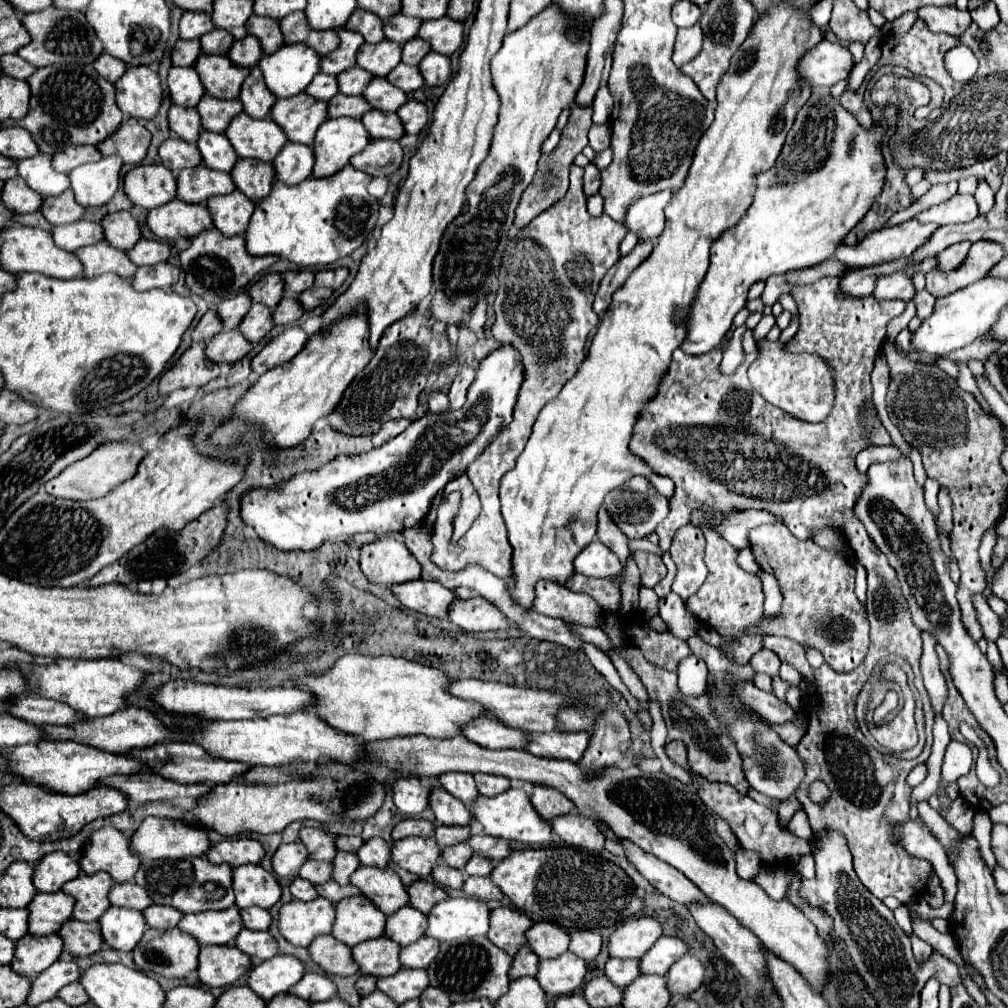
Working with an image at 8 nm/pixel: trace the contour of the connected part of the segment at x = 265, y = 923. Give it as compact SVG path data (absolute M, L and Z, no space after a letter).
M253 906L241 910L241 916L245 922L245 928L249 928L249 930L267 930L271 926L271 920L273 920L269 910L253 908Z

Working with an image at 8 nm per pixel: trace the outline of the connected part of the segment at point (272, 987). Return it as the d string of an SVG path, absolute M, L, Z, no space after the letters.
M277 954L251 970L249 988L269 1002L277 994L287 994L305 974L305 964L287 954Z

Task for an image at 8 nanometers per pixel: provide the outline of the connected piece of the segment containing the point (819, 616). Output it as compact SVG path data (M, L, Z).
M781 522L753 528L749 542L761 570L773 574L783 592L779 612L761 618L759 626L765 634L793 638L817 648L835 672L853 672L865 660L869 648L869 620L855 596L855 568L847 556L795 538Z

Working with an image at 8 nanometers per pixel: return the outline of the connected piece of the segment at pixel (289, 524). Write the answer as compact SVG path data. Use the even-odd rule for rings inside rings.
M501 346L481 360L477 368L477 378L469 388L467 402L459 410L447 412L425 412L421 418L411 422L405 432L365 454L337 456L325 466L301 472L291 476L285 482L279 482L271 488L249 488L241 496L241 520L245 526L251 526L257 536L279 548L279 550L317 550L325 540L333 536L351 536L357 532L375 532L401 534L407 528L423 524L433 498L451 482L455 476L461 476L467 466L485 450L485 446L511 422L513 406L517 402L517 392L523 382L523 364L521 356L511 346Z

